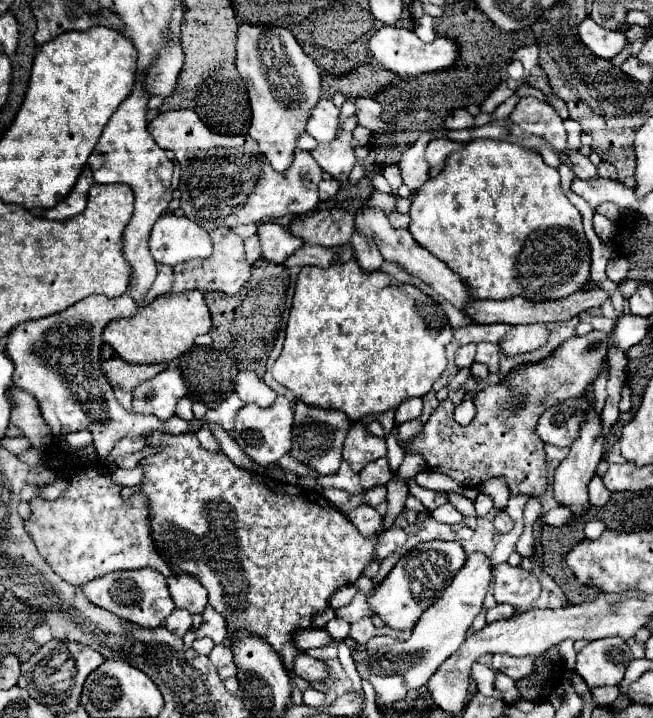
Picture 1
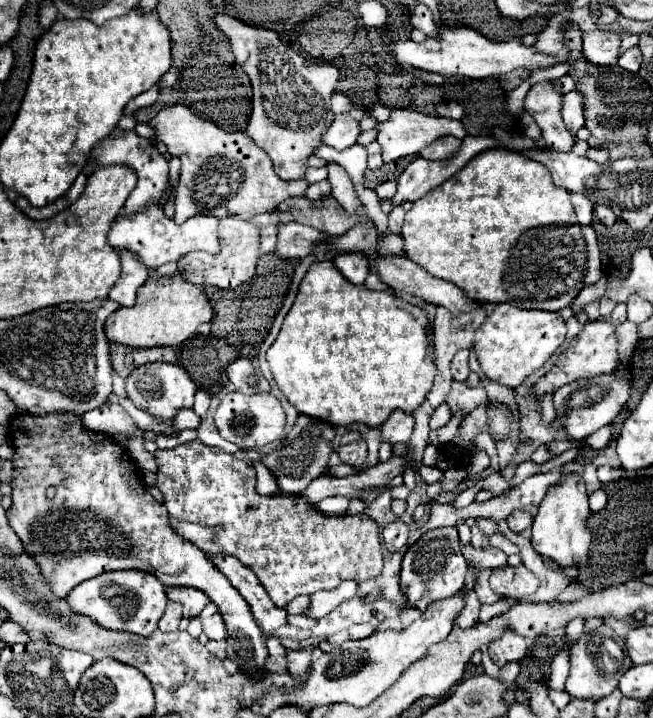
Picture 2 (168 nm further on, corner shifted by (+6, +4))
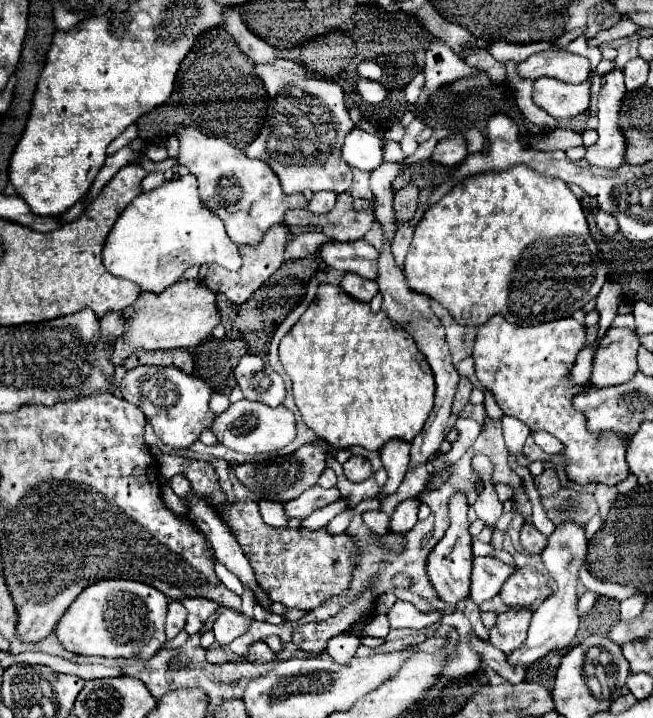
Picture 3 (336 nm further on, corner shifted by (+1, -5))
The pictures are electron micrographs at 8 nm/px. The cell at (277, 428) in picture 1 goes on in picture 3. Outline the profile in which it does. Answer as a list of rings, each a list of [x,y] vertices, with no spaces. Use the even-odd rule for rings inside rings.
[[[241,399],[237,403],[233,403],[227,411],[223,411],[221,415],[215,417],[215,423],[211,427],[211,431],[215,433],[217,441],[233,451],[241,451],[241,453],[269,453],[269,451],[277,451],[285,445],[289,445],[295,439],[295,415],[285,407],[269,407],[265,403],[259,401],[249,401],[249,399]]]

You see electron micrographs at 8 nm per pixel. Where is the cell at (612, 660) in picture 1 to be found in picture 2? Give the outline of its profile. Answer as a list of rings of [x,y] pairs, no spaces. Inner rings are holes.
[[[606,624],[590,634],[582,634],[574,652],[570,656],[570,676],[566,680],[566,692],[572,698],[602,698],[616,690],[622,672],[632,666],[632,660],[626,652],[624,640]]]

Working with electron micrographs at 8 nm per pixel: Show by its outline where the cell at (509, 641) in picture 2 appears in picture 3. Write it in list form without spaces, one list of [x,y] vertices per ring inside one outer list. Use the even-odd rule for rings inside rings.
[[[509,609],[507,613],[501,613],[491,629],[489,643],[501,649],[505,655],[511,653],[511,649],[517,649],[527,639],[531,615],[531,609]]]

